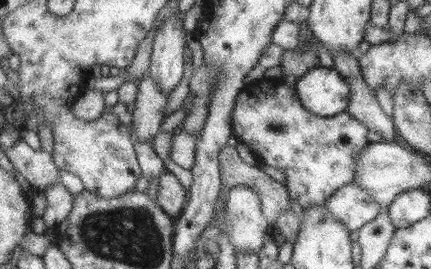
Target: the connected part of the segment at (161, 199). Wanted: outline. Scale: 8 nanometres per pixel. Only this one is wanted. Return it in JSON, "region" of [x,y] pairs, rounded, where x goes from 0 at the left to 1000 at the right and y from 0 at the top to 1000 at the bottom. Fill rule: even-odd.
{"region":[[[378,639],[367,658],[364,762],[406,818],[422,788],[432,751],[432,706],[394,639]]]}

